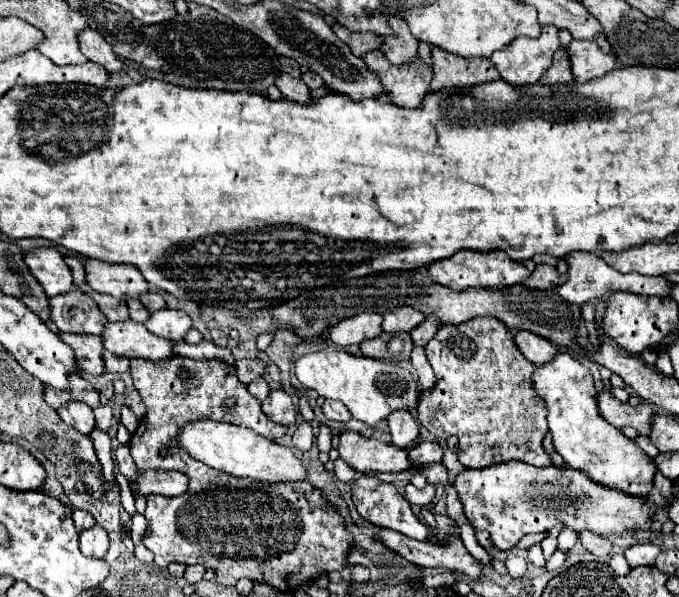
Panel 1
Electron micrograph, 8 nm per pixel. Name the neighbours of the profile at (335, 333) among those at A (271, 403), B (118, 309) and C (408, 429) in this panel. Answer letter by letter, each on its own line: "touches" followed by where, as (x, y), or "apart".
A: apart
B: apart
C: apart

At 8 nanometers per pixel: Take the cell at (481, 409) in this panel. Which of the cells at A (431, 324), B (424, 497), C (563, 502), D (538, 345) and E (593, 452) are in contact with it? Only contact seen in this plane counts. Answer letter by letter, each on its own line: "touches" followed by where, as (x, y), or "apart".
A: touches (433, 336)
B: apart
C: touches (510, 460)
D: touches (522, 352)
E: touches (540, 398)

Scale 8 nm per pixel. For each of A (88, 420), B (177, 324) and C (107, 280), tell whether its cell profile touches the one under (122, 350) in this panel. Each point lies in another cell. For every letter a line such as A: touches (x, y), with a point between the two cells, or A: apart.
A: apart
B: touches (156, 334)
C: apart

